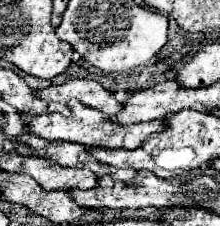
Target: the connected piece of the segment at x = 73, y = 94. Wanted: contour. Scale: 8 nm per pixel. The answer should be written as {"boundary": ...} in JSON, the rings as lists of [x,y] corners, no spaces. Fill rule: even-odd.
{"boundary":[[[78,78],[78,80],[68,80],[60,86],[50,86],[46,90],[36,92],[38,98],[42,100],[52,100],[52,102],[68,102],[68,100],[80,100],[86,106],[92,108],[100,108],[104,114],[114,116],[116,112],[120,112],[120,108],[124,108],[112,92],[108,92],[106,88],[102,88],[96,80],[88,80],[88,78]]]}

